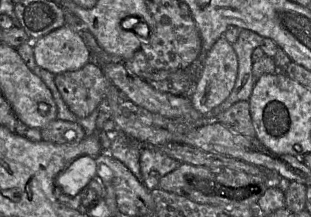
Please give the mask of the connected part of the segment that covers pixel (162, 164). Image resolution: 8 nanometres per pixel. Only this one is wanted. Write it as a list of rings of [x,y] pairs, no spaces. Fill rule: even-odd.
[[[143,145],[140,151],[140,168],[143,184],[148,190],[158,188],[159,180],[174,171],[181,162],[156,147]]]

